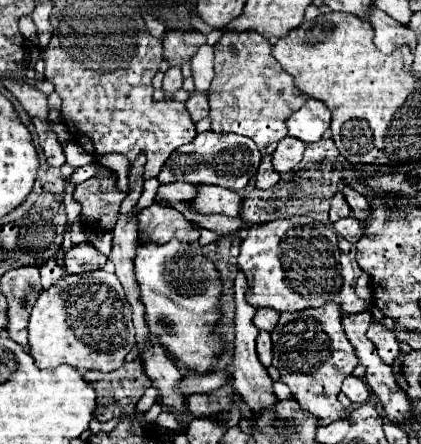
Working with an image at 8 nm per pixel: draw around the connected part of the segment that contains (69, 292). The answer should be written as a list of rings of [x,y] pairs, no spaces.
[[[88,271],[86,275],[68,275],[56,281],[48,291],[42,291],[32,315],[30,315],[30,355],[34,357],[40,369],[50,369],[58,365],[70,365],[78,371],[114,371],[124,363],[126,353],[136,345],[134,325],[132,325],[132,307],[124,295],[124,289],[114,273],[108,271]]]

